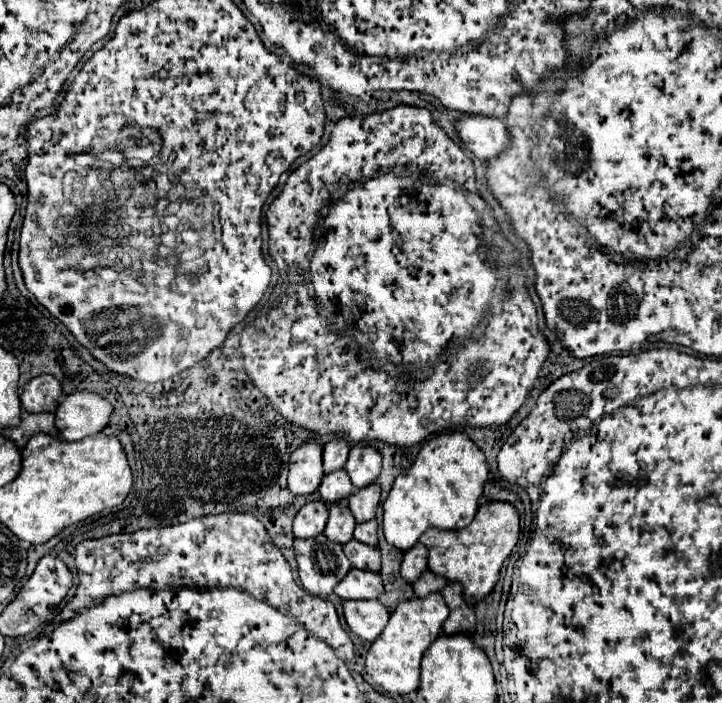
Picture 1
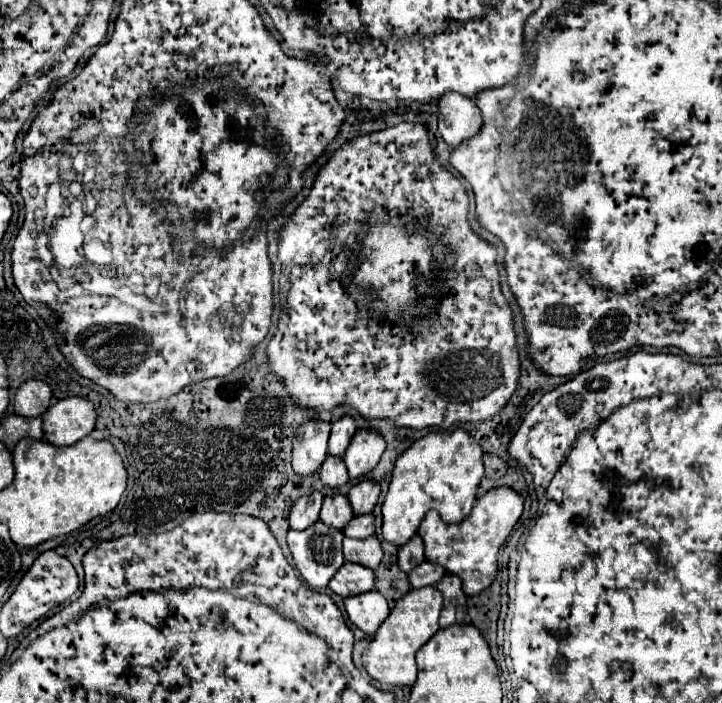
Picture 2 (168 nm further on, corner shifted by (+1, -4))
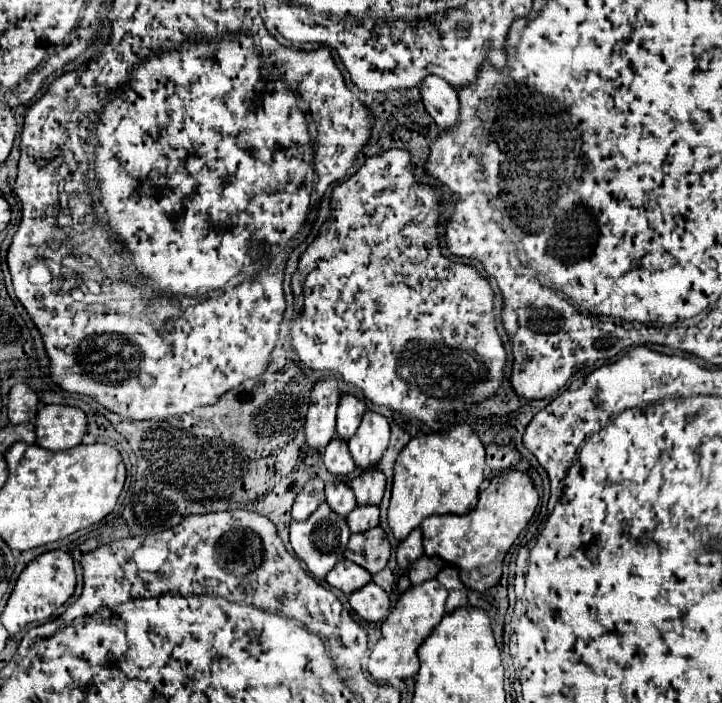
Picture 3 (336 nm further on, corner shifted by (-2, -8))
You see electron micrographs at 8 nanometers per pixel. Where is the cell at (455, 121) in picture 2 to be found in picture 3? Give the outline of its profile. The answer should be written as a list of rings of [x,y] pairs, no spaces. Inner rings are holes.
[[[427,76],[427,80],[423,80],[423,84],[419,86],[419,92],[427,114],[441,130],[455,126],[459,114],[459,98],[457,90],[451,88],[451,84],[447,84],[439,76]]]

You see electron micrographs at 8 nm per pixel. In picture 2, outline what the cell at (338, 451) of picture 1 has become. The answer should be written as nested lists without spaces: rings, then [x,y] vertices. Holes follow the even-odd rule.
[[[344,416],[336,424],[332,424],[330,442],[328,442],[328,454],[334,456],[334,458],[344,456],[354,432],[356,432],[356,424],[354,424],[354,420],[350,416]]]

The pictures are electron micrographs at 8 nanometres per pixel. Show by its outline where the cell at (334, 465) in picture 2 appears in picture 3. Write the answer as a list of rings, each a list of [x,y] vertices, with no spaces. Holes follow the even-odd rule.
[[[333,436],[331,444],[327,444],[327,448],[323,452],[323,462],[325,462],[327,470],[337,476],[349,476],[351,472],[355,472],[355,462],[351,460],[347,442],[339,440],[337,436]]]

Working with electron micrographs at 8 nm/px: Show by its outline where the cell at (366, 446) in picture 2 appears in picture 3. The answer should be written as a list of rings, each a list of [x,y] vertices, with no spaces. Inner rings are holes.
[[[365,410],[363,420],[349,440],[349,450],[355,464],[363,470],[377,464],[389,444],[389,422],[385,416]]]

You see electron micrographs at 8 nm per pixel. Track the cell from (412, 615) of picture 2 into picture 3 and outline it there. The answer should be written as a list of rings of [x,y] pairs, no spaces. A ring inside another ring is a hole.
[[[427,580],[417,586],[409,586],[407,592],[401,594],[395,608],[383,620],[381,638],[373,646],[367,658],[367,670],[375,680],[391,680],[391,678],[413,678],[419,670],[417,648],[419,644],[433,632],[435,624],[441,622],[445,614],[447,590],[437,580]]]

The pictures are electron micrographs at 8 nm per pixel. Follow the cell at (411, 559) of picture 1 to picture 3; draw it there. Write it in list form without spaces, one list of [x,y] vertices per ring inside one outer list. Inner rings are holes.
[[[415,528],[397,548],[397,564],[401,568],[409,568],[419,556],[423,556],[421,546],[421,528]]]

